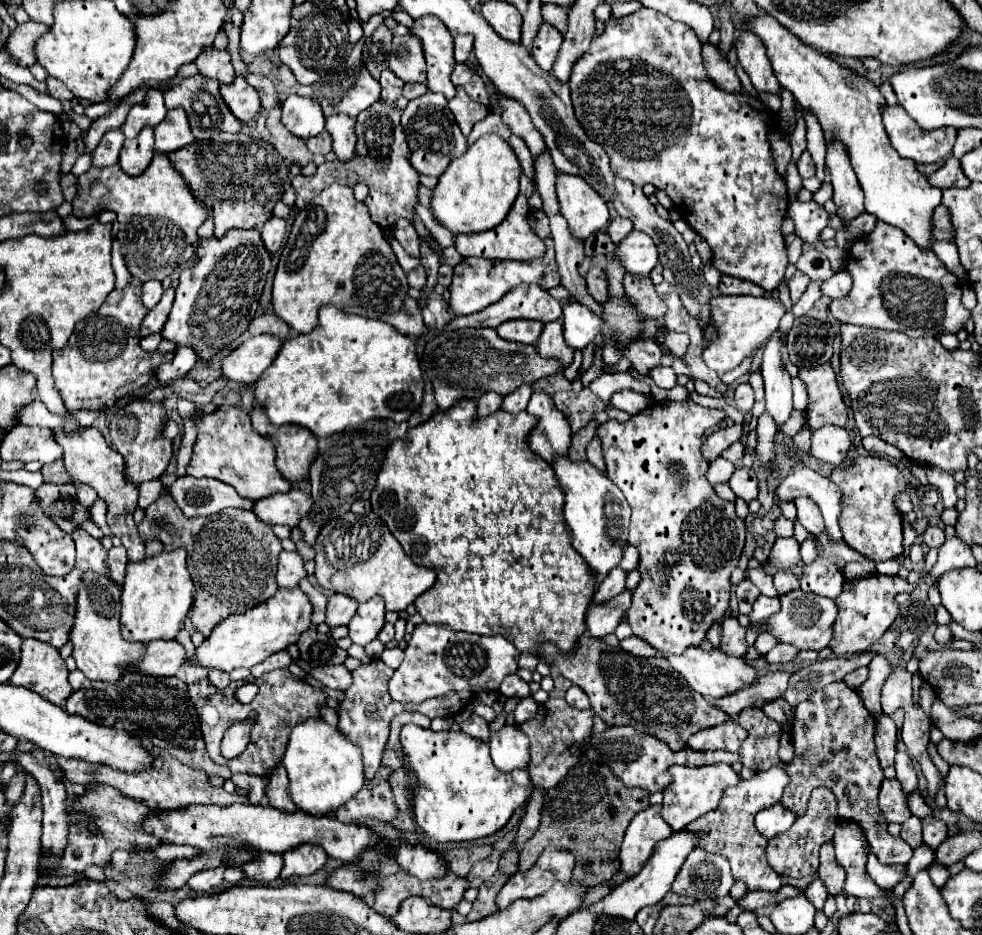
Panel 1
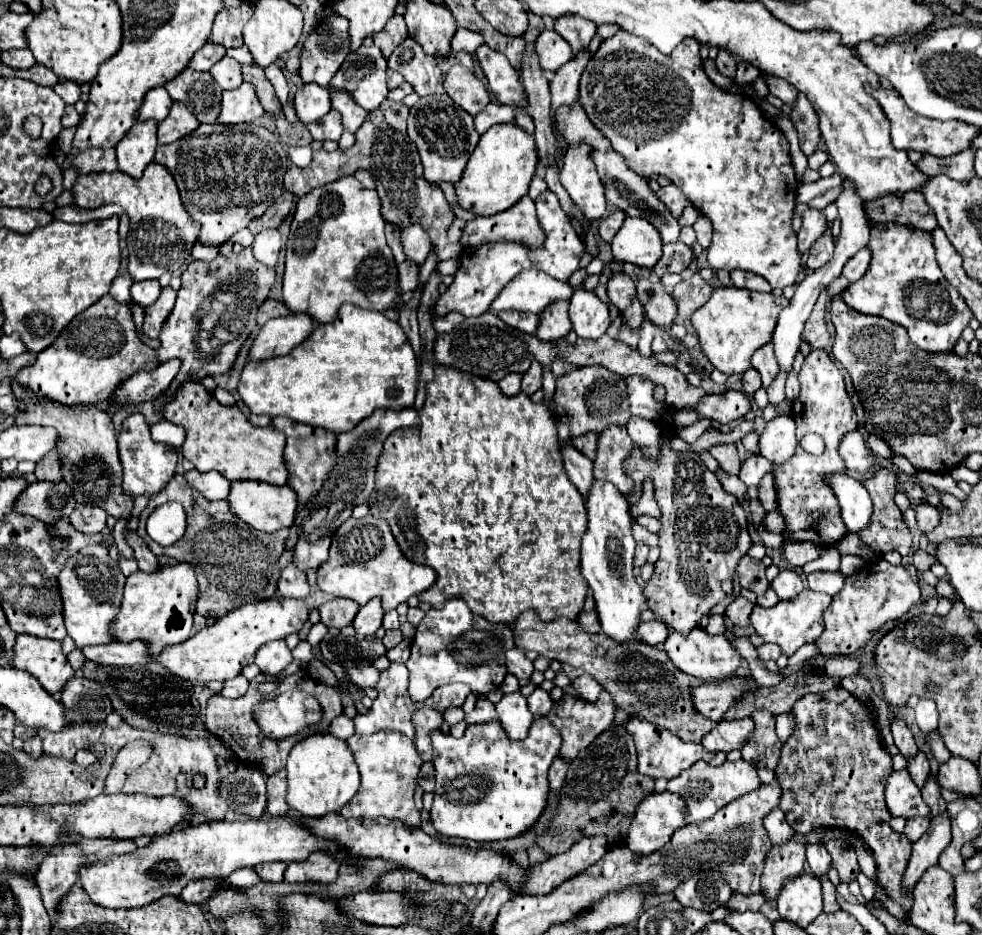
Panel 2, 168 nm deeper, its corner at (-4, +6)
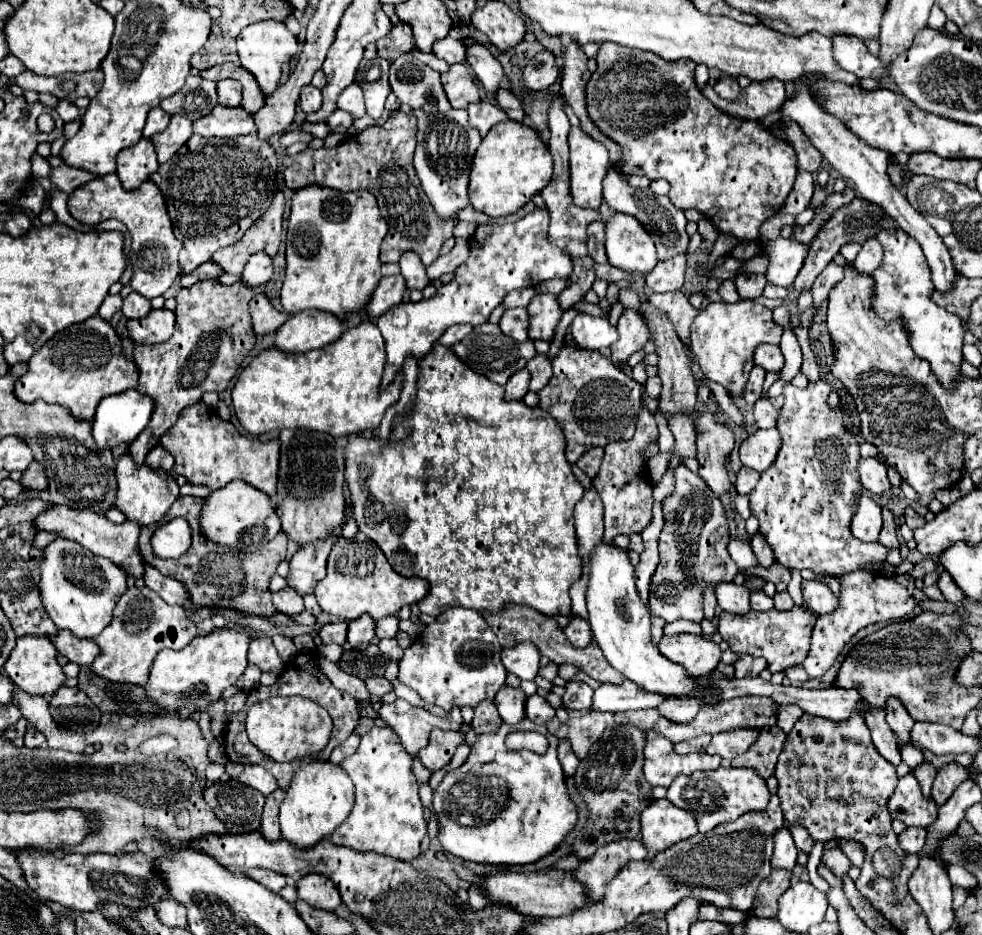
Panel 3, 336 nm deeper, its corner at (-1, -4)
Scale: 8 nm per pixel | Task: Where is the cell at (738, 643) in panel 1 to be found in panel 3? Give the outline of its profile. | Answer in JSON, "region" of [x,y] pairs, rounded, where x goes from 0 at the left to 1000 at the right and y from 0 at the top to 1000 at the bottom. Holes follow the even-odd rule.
{"region":[[[734,622],[730,625],[730,644],[734,652],[740,655],[763,655],[763,631],[759,627],[751,627],[746,622]]]}

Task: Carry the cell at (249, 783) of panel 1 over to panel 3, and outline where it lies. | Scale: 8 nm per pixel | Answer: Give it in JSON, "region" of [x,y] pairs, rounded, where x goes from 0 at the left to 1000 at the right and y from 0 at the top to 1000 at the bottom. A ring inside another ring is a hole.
{"region":[[[243,834],[221,836],[209,845],[209,858],[229,879],[233,892],[264,888],[270,851]]]}

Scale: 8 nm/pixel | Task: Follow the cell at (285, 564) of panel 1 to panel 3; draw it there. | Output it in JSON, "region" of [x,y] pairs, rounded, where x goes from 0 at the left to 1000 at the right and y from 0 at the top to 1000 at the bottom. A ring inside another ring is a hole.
{"region":[[[294,627],[278,635],[278,646],[284,655],[290,655],[290,657],[307,657],[311,652],[309,640],[302,637],[302,633],[298,633],[298,629]]]}

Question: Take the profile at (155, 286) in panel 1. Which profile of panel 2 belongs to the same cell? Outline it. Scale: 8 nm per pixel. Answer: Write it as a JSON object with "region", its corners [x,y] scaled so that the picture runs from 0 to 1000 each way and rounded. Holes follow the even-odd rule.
{"region":[[[151,299],[151,302],[136,302],[132,314],[134,314],[134,321],[138,325],[143,325],[145,329],[157,325],[163,317],[163,302],[161,299]]]}

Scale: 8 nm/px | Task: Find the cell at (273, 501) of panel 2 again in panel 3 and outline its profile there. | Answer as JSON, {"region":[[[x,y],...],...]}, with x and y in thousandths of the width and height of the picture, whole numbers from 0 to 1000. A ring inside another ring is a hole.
{"region":[[[245,513],[229,518],[229,522],[217,524],[205,543],[203,552],[205,571],[227,584],[241,584],[247,590],[258,590],[266,584],[270,584],[274,578],[278,578],[286,569],[286,558],[282,556],[280,543],[276,541],[274,530],[268,526],[262,526],[256,518],[249,518]]]}

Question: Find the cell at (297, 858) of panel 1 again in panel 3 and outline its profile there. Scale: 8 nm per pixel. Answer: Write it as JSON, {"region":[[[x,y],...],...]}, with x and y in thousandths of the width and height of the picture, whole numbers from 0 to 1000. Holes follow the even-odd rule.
{"region":[[[311,937],[302,943],[304,960],[325,973],[339,975],[347,967],[347,958],[337,941],[331,937]]]}

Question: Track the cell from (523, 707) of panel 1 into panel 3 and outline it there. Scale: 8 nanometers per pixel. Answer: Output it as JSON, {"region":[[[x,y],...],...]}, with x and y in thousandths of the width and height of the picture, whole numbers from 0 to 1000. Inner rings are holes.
{"region":[[[543,742],[535,749],[535,764],[541,772],[553,776],[557,774],[561,768],[565,768],[565,757],[555,749],[551,747],[549,742]]]}

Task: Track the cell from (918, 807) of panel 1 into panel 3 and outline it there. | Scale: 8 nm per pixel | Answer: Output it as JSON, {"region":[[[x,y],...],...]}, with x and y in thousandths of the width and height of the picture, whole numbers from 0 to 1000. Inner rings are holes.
{"region":[[[922,796],[922,798],[918,798],[915,802],[918,802],[920,815],[922,815],[926,821],[932,821],[932,819],[936,819],[936,817],[942,813],[942,811],[940,811],[940,804],[938,804],[934,798],[930,798],[930,796]]]}

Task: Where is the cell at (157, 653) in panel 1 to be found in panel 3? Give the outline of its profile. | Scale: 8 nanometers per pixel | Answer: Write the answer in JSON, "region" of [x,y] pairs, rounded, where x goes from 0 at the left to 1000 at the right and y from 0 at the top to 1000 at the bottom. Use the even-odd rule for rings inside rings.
{"region":[[[60,674],[58,678],[50,680],[50,684],[60,699],[68,702],[70,708],[76,708],[80,712],[91,712],[99,704],[99,697],[103,697],[93,682],[80,682],[70,674]]]}

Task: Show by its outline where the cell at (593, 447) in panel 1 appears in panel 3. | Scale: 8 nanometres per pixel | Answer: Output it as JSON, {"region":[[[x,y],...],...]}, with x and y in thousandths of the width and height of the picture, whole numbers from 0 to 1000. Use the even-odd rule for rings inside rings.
{"region":[[[654,434],[649,449],[649,462],[638,473],[624,473],[616,477],[616,488],[612,503],[608,507],[606,522],[616,541],[616,580],[622,582],[628,571],[653,569],[663,558],[663,541],[665,541],[665,522],[661,513],[661,503],[653,483],[671,471],[671,458],[665,443]]]}

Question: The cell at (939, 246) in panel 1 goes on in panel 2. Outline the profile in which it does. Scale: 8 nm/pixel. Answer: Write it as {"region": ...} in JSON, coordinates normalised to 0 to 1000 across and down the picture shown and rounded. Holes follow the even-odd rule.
{"region":[[[823,222],[817,227],[817,246],[813,248],[813,265],[815,270],[825,267],[825,263],[843,246],[843,235],[837,225]]]}

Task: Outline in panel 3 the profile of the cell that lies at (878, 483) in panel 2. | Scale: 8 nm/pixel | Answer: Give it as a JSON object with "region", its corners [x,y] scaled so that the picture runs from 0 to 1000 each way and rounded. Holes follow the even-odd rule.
{"region":[[[899,543],[899,567],[897,567],[895,580],[901,582],[903,586],[915,586],[915,578],[913,578],[913,563],[911,563],[911,556],[909,556],[905,543]]]}

